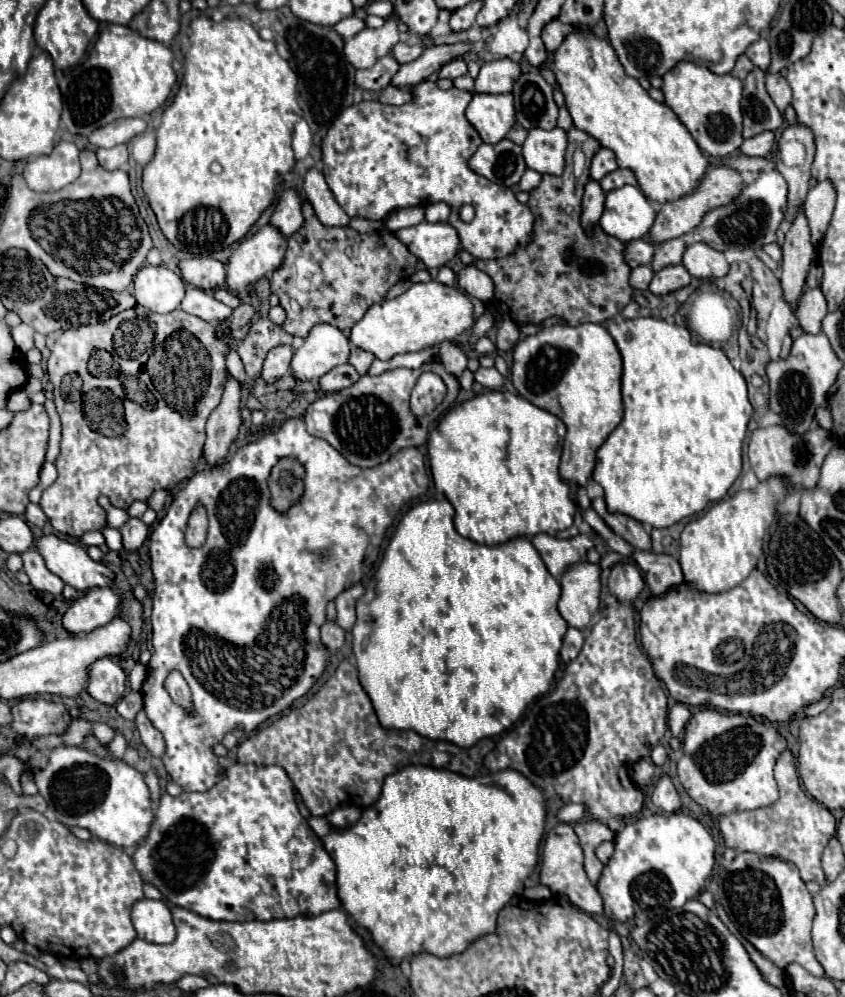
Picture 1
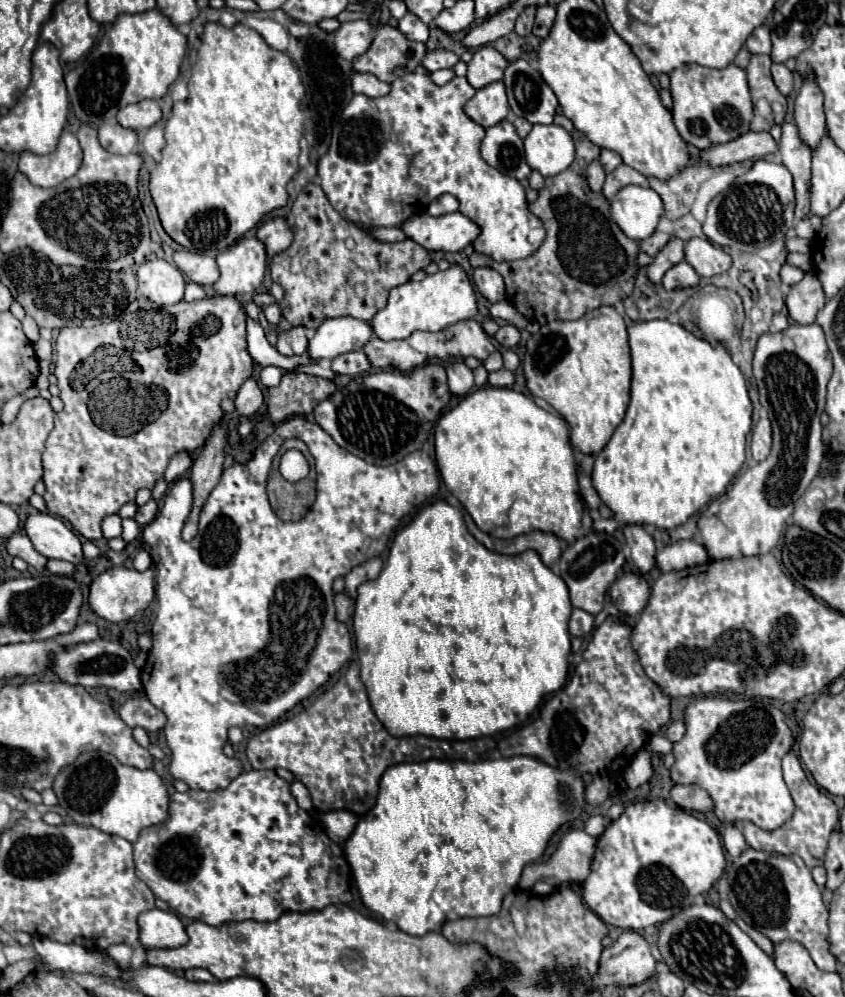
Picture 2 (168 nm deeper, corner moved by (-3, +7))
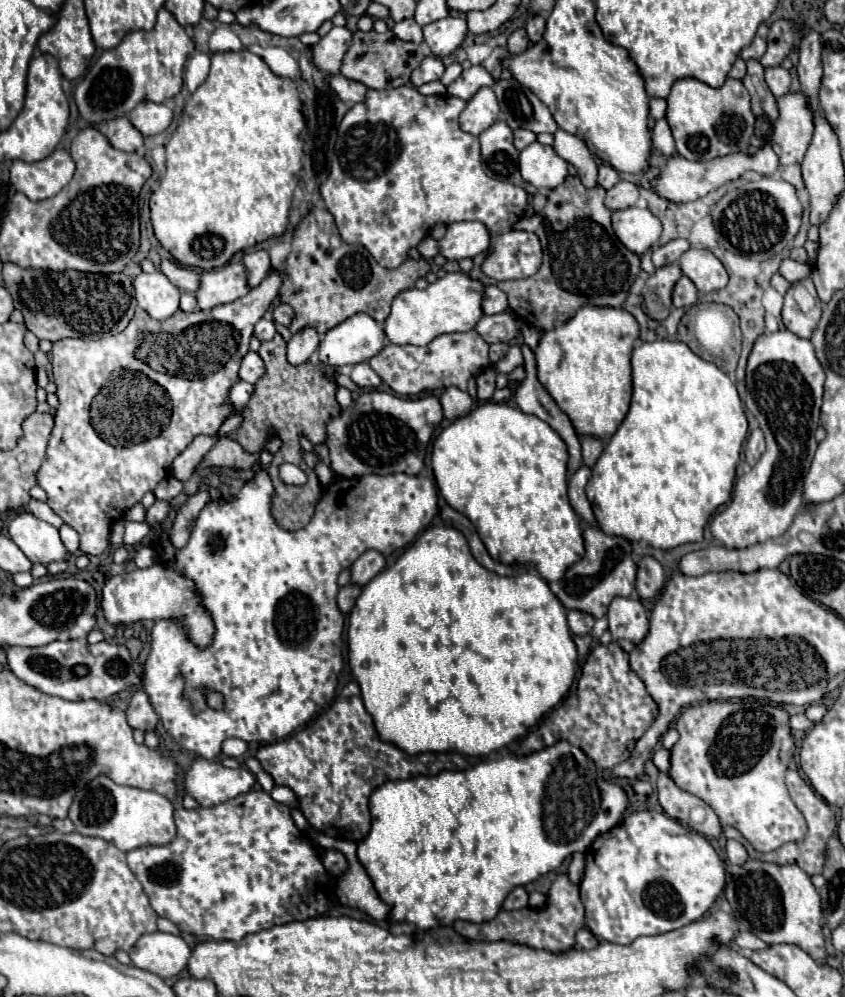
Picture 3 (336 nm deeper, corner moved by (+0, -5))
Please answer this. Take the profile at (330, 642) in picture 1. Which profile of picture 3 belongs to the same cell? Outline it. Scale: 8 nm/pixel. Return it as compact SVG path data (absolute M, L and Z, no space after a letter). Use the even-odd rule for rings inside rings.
M348 584L348 586L340 588L340 594L338 594L338 606L340 606L340 610L342 610L344 614L352 610L352 606L354 606L354 602L356 602L360 590L362 590L362 586L358 586L358 584Z

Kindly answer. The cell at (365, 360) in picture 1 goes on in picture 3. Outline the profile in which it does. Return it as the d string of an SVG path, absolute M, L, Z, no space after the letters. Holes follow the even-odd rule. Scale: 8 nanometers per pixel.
M470 330L470 332L442 334L436 340L432 340L430 346L386 344L386 348L378 356L368 360L368 364L396 394L416 396L426 390L450 388L450 386L466 390L468 380L480 374L484 368L488 368L490 360L488 360L488 344L480 338L476 330Z

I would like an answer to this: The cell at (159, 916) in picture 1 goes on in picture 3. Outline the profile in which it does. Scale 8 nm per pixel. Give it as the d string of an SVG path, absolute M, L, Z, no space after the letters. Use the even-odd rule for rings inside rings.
M152 932L140 936L130 952L132 964L136 968L148 970L164 980L178 976L190 958L188 944L174 934Z

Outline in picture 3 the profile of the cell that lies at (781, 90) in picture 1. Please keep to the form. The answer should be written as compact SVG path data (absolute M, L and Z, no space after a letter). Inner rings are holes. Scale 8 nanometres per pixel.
M782 66L766 68L766 84L768 84L770 92L776 98L788 94L790 92L790 74L788 74L788 70L784 70Z

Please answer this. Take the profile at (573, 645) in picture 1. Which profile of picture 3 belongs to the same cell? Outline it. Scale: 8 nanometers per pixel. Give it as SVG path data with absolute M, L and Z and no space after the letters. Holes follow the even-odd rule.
M580 610L568 612L568 626L570 626L572 634L576 634L576 636L590 634L594 622L596 622L596 618L592 618L592 614L586 614L586 612L580 612Z

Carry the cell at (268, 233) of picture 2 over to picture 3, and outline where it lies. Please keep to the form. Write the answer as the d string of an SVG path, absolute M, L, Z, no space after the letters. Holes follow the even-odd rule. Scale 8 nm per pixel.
M258 250L258 252L244 256L242 264L244 264L244 272L246 272L246 282L250 288L258 286L270 270L270 258L268 258L266 250Z

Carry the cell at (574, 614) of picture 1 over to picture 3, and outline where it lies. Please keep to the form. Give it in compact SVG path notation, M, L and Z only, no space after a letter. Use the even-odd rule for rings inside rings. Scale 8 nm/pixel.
M584 526L582 530L586 556L566 570L566 576L560 580L558 600L568 610L582 610L594 618L606 616L606 610L616 596L632 596L636 586L636 562L630 556L632 544L622 536L608 536L596 526Z

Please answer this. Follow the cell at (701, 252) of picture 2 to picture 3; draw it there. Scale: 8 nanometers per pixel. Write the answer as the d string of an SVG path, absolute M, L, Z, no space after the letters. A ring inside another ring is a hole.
M690 248L680 258L680 270L684 276L688 276L696 284L700 294L720 290L728 284L726 268L710 250Z

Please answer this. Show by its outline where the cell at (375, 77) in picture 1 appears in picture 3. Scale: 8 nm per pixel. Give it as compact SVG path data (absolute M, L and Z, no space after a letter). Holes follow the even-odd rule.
M356 30L352 34L352 46L348 48L348 54L344 54L344 62L340 72L356 82L366 84L374 90L392 90L404 84L410 84L410 74L424 58L424 48L414 42L404 42L392 34L392 30L378 34L376 30Z

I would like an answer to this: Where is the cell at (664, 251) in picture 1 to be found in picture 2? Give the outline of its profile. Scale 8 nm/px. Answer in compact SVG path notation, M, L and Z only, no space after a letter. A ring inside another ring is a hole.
M671 238L671 240L659 250L659 254L655 256L653 264L647 266L647 276L649 276L649 280L651 280L651 282L661 282L663 274L665 274L671 266L675 266L677 262L681 262L681 260L683 260L683 240Z

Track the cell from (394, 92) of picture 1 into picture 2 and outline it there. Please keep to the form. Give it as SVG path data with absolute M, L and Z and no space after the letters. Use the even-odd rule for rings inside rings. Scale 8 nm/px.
M355 72L351 78L351 86L355 94L365 94L365 96L387 96L391 90L391 84L387 82L379 82L379 78L375 78L373 74L359 74Z

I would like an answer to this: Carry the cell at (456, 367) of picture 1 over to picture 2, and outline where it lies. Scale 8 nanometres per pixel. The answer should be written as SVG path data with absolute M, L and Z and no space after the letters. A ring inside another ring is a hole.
M453 360L447 364L447 378L449 378L449 390L453 394L467 394L473 388L473 372L463 360Z

